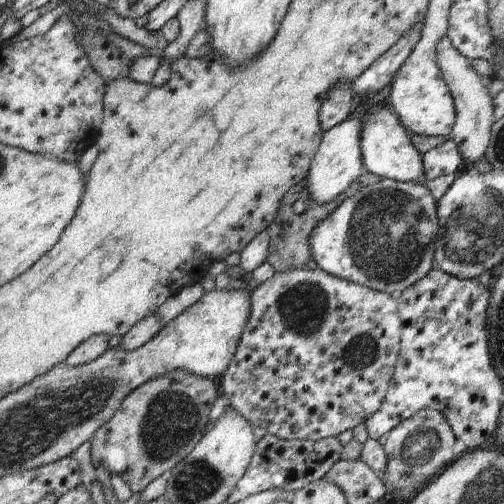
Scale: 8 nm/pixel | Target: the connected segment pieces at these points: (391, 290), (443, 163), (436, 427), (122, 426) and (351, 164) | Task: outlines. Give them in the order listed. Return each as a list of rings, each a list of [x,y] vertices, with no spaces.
[[[380,180],[347,197],[310,234],[312,259],[327,274],[396,296],[436,269],[437,201],[424,184]]]
[[[451,139],[422,155],[422,161],[427,181],[456,173],[464,166],[458,146]]]
[[[420,410],[412,418],[400,422],[399,426],[390,430],[382,439],[387,462],[384,471],[379,474],[381,480],[386,484],[392,484],[395,490],[413,488],[421,484],[434,476],[442,465],[453,462],[456,441],[452,428],[440,412]]]
[[[172,370],[142,384],[92,438],[92,463],[108,475],[118,474],[132,493],[142,493],[166,471],[172,471],[204,436],[209,413],[220,395],[213,379]]]
[[[350,116],[330,131],[323,132],[321,144],[316,150],[307,175],[307,190],[315,204],[332,203],[364,174],[362,150],[359,146],[362,127],[363,120]]]

